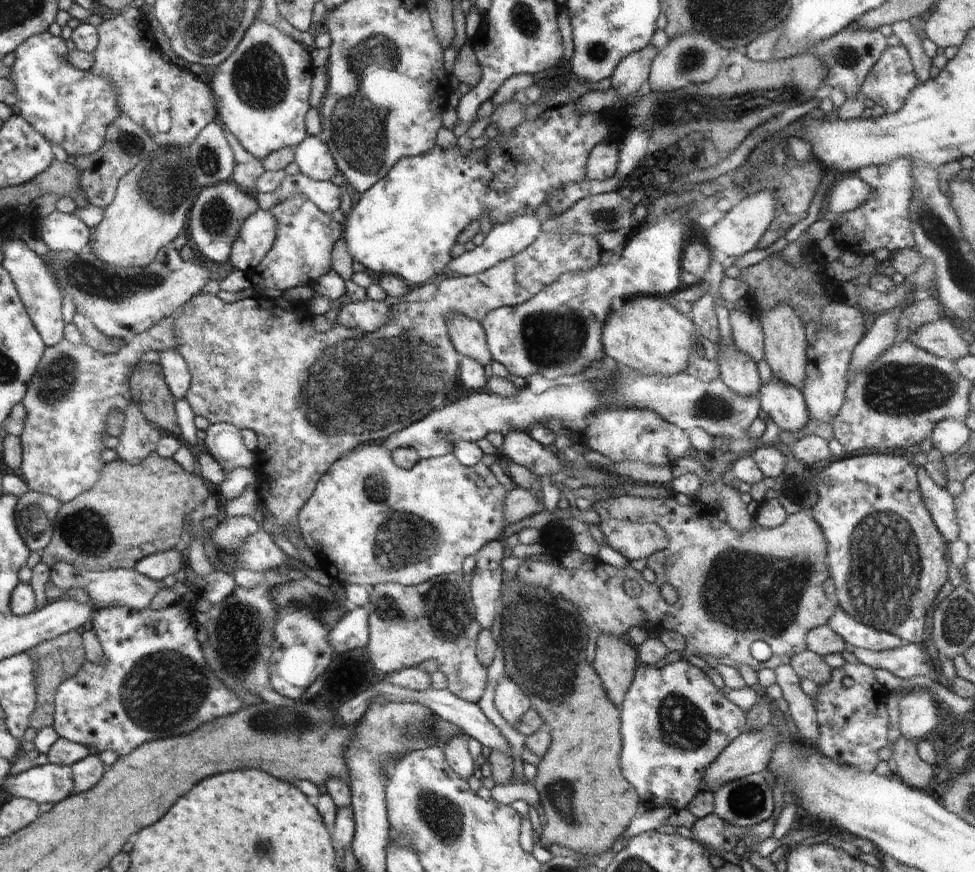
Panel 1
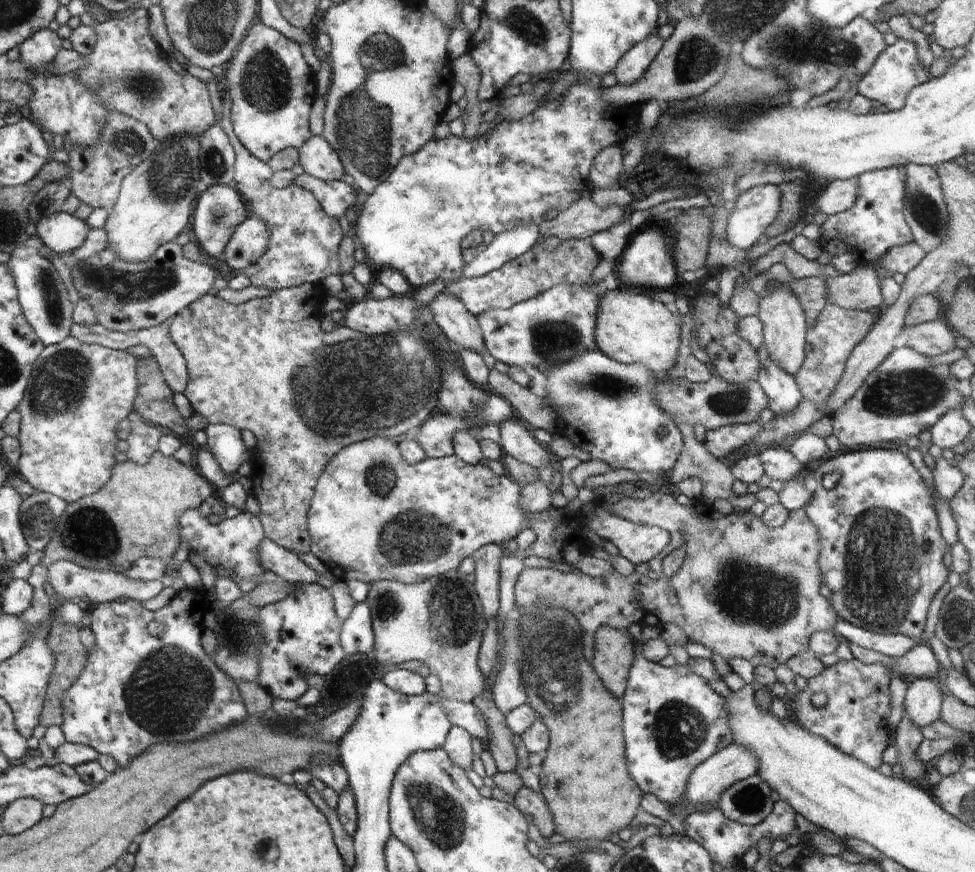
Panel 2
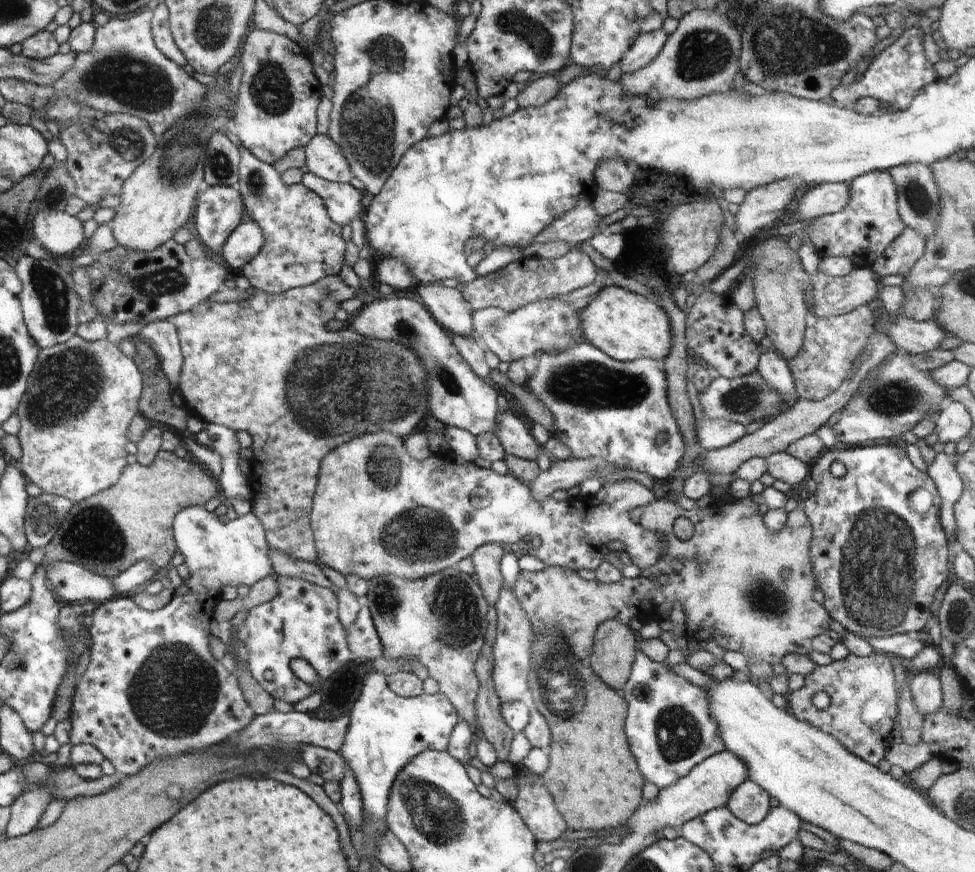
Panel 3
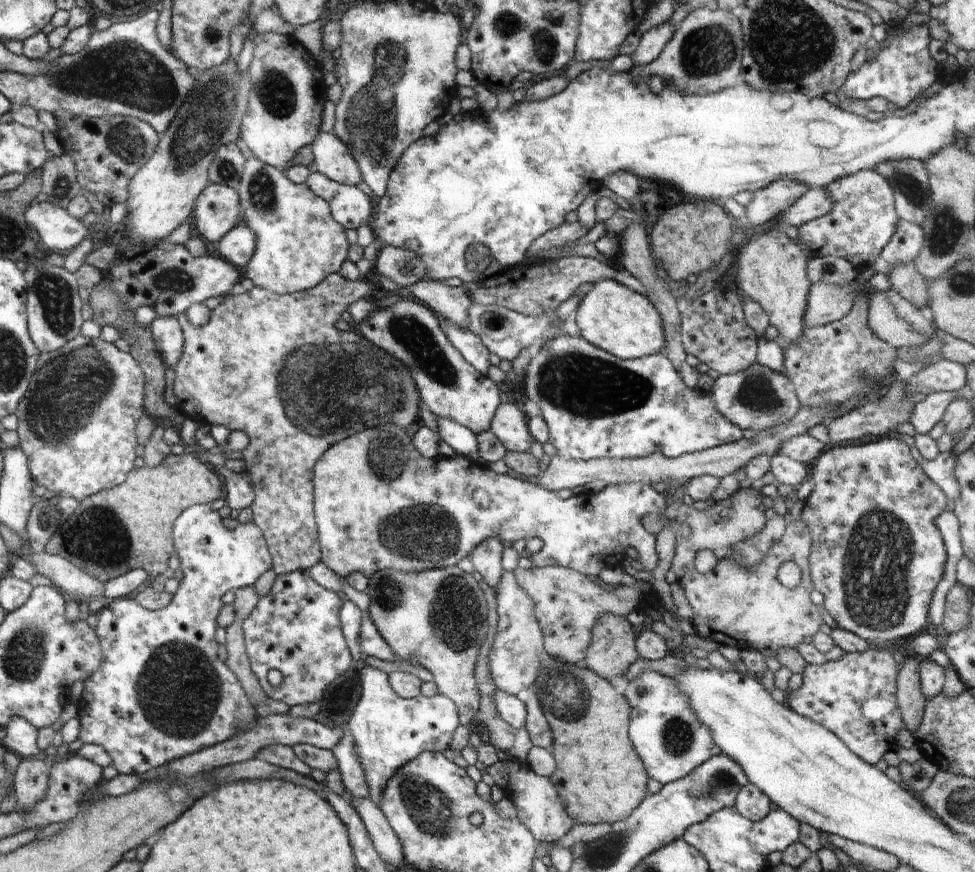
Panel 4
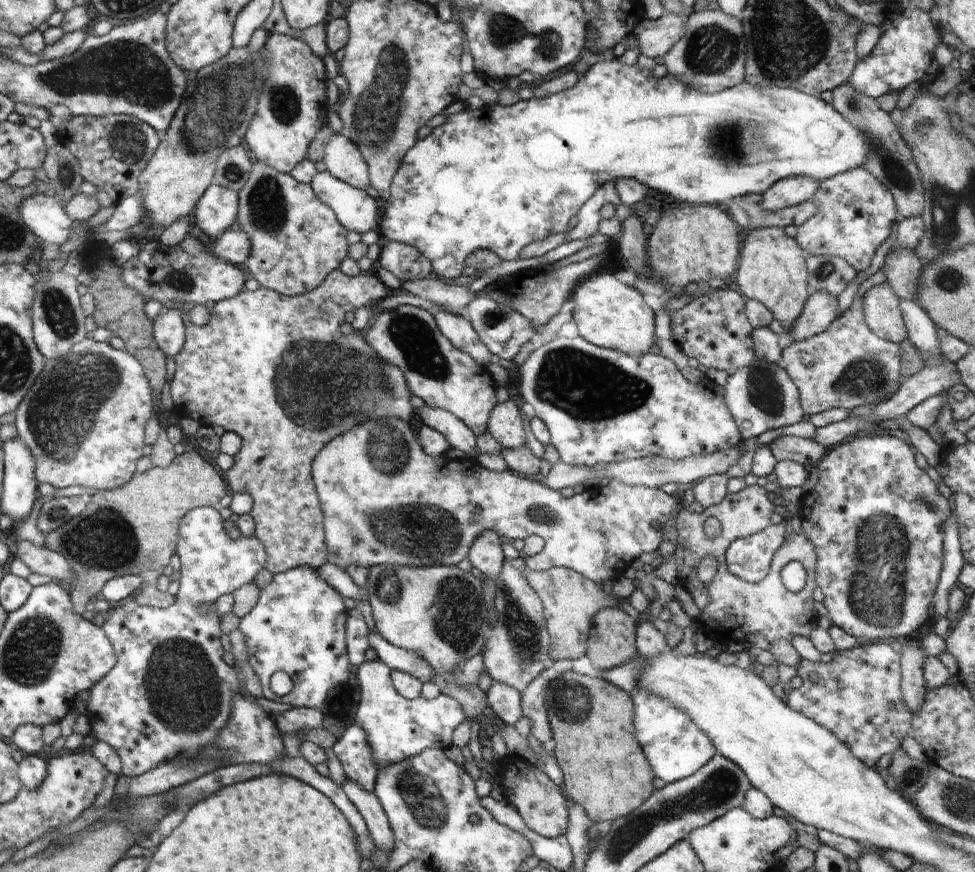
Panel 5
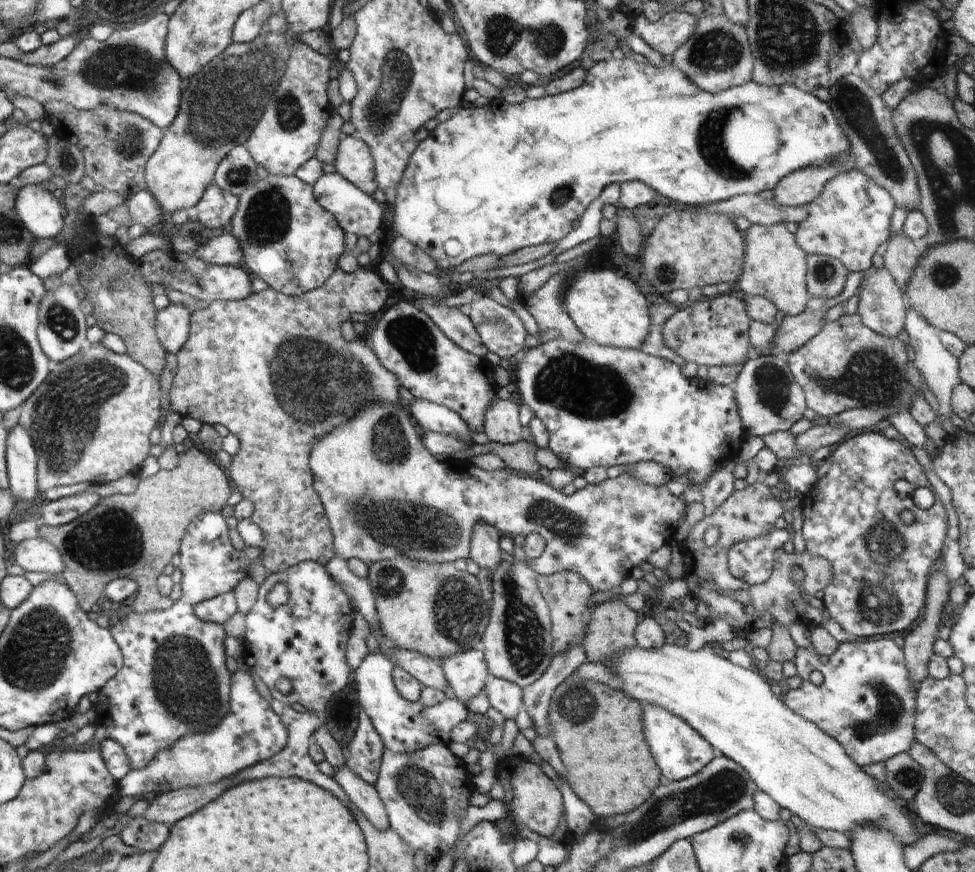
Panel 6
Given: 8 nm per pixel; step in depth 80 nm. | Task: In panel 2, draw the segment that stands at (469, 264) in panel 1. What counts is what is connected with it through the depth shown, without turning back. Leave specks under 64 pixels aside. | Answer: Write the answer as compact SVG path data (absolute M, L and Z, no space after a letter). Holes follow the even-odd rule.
M532 223L520 225L514 230L495 236L490 245L471 262L465 263L464 277L483 277L504 266L507 262L522 256L540 240L538 228Z

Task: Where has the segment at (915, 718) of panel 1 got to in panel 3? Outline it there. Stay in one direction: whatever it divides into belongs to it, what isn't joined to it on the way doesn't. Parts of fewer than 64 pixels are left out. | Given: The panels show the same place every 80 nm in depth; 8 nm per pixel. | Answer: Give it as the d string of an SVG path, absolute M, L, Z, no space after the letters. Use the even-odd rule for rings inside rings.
M931 670L916 672L911 682L911 693L924 717L942 706L940 677Z

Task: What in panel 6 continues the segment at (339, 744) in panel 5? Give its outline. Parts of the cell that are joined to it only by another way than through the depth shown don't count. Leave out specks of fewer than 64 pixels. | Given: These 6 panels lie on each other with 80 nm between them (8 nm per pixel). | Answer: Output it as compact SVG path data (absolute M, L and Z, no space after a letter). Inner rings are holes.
M361 708L353 741L347 749L343 749L345 766L367 783L374 785L379 775L383 750L380 735L376 732L371 718Z

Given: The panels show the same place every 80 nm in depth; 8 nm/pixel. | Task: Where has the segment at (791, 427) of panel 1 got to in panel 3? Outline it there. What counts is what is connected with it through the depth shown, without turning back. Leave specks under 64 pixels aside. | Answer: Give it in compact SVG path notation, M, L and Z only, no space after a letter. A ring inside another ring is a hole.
M774 349L762 352L759 358L757 371L767 382L767 385L783 396L787 401L794 397L795 384L787 360Z

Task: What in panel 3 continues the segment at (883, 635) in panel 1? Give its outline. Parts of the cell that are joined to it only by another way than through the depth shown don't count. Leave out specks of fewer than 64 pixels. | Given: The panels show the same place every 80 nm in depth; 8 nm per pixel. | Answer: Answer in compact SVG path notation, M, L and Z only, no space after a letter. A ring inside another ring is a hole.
M904 633L887 637L860 637L870 643L874 651L880 653L894 654L906 661L912 660L926 646L928 642L924 634Z

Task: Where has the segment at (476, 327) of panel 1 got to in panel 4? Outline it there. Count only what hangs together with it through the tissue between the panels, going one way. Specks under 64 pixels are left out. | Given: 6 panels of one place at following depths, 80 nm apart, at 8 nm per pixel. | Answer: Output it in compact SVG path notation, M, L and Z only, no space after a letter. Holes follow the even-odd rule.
M424 278L408 285L405 294L427 305L442 320L467 327L467 314L473 302L464 285L451 287L442 281Z

